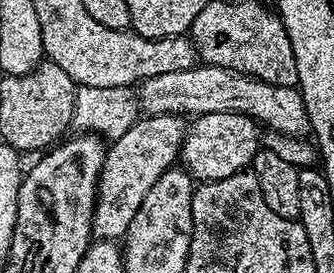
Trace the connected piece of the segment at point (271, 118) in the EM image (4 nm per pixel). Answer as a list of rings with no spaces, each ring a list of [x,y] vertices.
[[[203,63],[188,70],[172,70],[172,74],[156,74],[156,78],[142,81],[136,99],[141,111],[148,116],[168,114],[185,117],[186,112],[190,112],[189,115],[195,117],[241,112],[243,116],[252,117],[259,125],[267,124],[265,127],[269,131],[278,133],[282,138],[291,136],[298,140],[301,136],[311,135],[308,106],[304,106],[304,98],[297,87],[276,86],[215,64]]]

